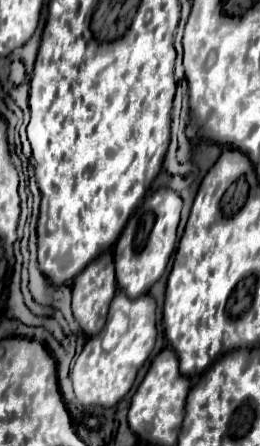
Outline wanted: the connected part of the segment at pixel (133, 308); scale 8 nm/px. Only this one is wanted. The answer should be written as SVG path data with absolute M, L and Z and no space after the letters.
M118 293L112 301L110 311L120 311L128 315L128 331L120 339L120 343L114 349L104 349L100 337L92 337L86 341L80 357L76 359L72 383L74 393L82 405L98 405L98 407L114 407L120 399L126 397L130 391L140 367L150 357L156 341L156 305L150 295L146 299L126 299L126 295Z

